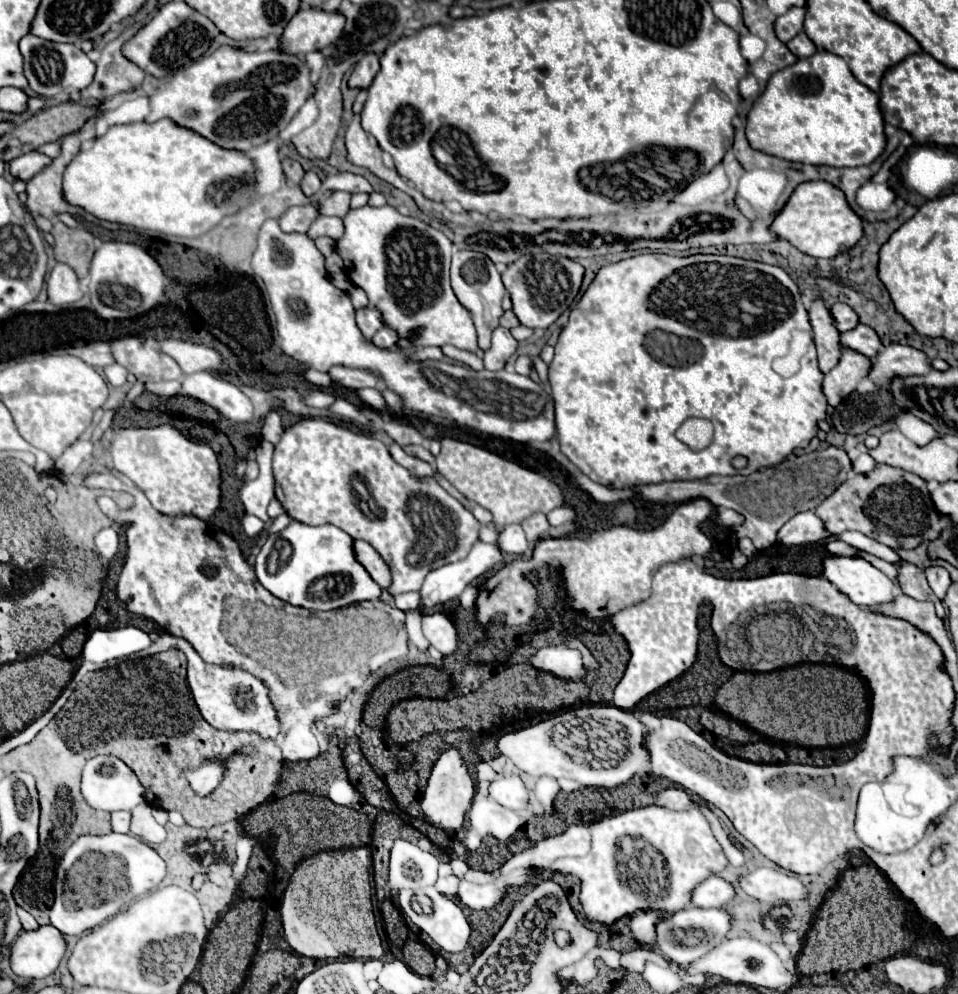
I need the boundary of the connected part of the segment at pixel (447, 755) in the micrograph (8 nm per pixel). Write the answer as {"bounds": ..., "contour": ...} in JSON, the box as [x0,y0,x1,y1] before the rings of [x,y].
{"bounds":[421,746,473,832],"contour":[[[445,746],[437,758],[437,762],[431,768],[427,786],[421,796],[421,812],[429,824],[435,828],[441,828],[445,832],[455,832],[465,824],[467,812],[471,808],[471,798],[473,798],[473,780],[471,774],[465,766],[465,760],[459,752],[457,746]]]}

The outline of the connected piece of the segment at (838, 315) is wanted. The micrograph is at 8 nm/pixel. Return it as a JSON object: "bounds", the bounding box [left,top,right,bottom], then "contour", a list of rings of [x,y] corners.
{"bounds":[831,304,859,332],"contour":[[[835,304],[835,306],[831,306],[831,314],[835,318],[835,324],[837,324],[839,332],[853,330],[859,324],[859,316],[849,304]]]}

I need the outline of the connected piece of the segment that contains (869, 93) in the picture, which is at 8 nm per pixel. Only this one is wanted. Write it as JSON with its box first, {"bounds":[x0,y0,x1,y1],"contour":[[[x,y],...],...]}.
{"bounds":[747,52,885,166],"contour":[[[815,52],[771,76],[747,120],[747,140],[789,162],[865,166],[885,152],[885,120],[879,94],[861,84],[849,64],[831,52]]]}

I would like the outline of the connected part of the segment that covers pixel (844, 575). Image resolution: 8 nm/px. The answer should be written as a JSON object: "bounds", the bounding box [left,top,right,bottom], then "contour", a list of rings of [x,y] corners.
{"bounds":[823,556,895,608],"contour":[[[829,556],[823,568],[823,576],[861,608],[895,600],[895,584],[863,558]]]}

